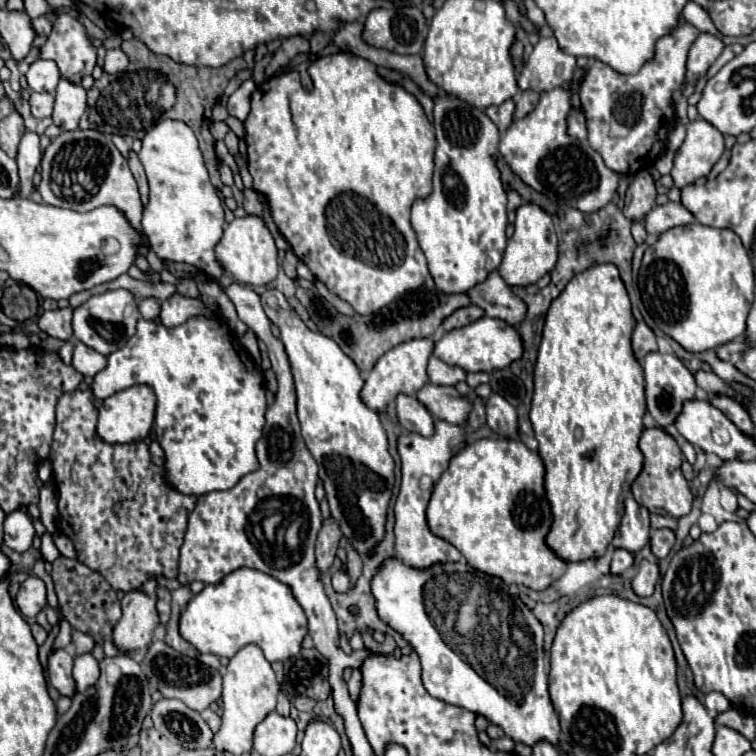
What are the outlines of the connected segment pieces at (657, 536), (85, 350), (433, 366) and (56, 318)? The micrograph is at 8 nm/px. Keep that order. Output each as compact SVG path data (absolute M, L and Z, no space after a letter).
M660 528L660 530L652 530L650 532L650 544L652 544L652 554L662 560L670 554L672 546L676 542L676 534L668 528Z
M76 342L76 348L74 348L74 356L72 356L72 366L84 374L84 376L96 376L100 370L104 370L106 366L106 356L98 354L96 350L88 348L86 344L82 342Z
M436 356L428 360L428 378L432 384L458 384L466 378L466 372L458 366L450 366Z
M72 308L44 312L40 318L40 330L44 330L48 336L68 340L72 336Z

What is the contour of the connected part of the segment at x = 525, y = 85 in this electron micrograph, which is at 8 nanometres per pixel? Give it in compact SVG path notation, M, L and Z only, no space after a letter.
M554 36L540 38L518 76L518 88L522 92L546 92L556 86L562 86L564 82L570 82L574 70L576 56L570 56L564 50L560 50Z

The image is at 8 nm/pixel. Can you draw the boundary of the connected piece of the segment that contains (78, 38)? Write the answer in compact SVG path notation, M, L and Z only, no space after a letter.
M58 16L48 42L42 46L40 58L54 60L62 76L80 82L82 76L92 74L96 66L96 48L76 18Z

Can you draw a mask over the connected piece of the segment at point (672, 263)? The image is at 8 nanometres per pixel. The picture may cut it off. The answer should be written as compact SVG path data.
M686 224L666 230L652 246L648 246L638 274L638 288L656 326L674 338L682 348L698 354L718 348L744 334L744 318L748 316L748 306L754 298L754 270L740 238L732 230Z

